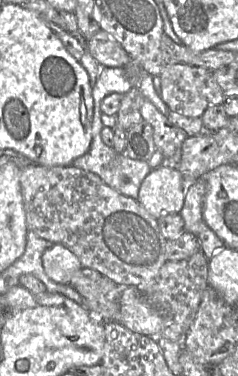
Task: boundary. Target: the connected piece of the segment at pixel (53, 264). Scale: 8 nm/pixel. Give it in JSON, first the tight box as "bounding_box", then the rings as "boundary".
{"bounding_box":[42,244,83,285],"boundary":[[[62,244],[44,251],[42,265],[47,276],[62,285],[69,285],[72,276],[83,268],[77,256]]]}

